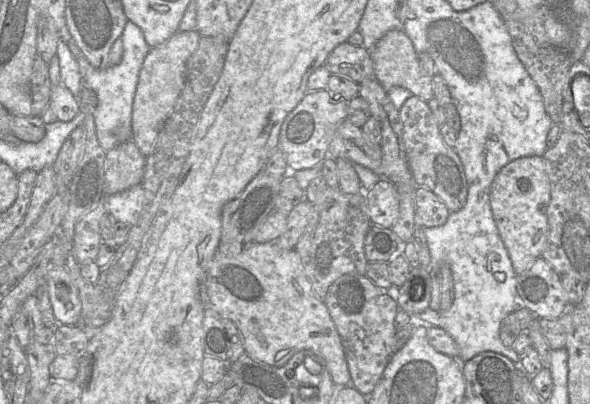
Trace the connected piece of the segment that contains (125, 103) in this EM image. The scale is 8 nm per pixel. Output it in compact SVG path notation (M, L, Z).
M127 21L120 37L123 41L123 56L119 64L105 69L94 68L85 58L74 40L65 35L61 39L66 44L78 63L82 83L92 89L98 97L98 104L93 111L97 138L100 146L110 151L119 143L133 141L132 107L138 84L139 72L151 47L146 43L142 30L133 22Z

